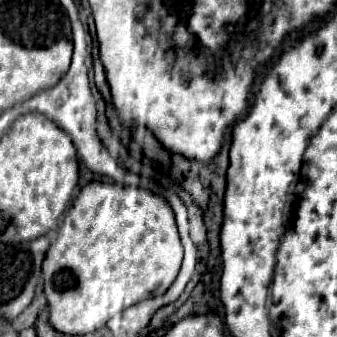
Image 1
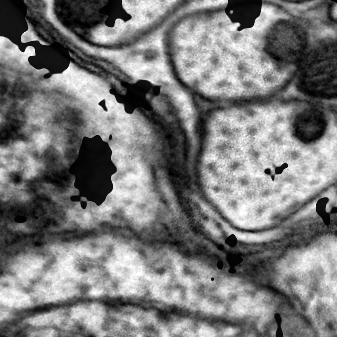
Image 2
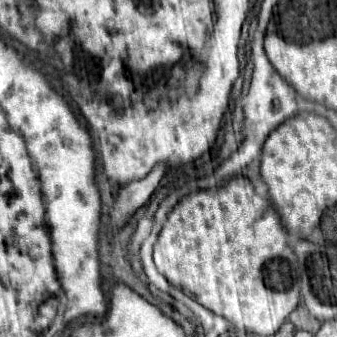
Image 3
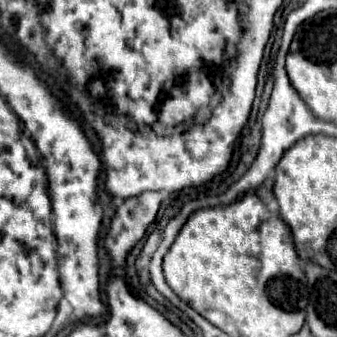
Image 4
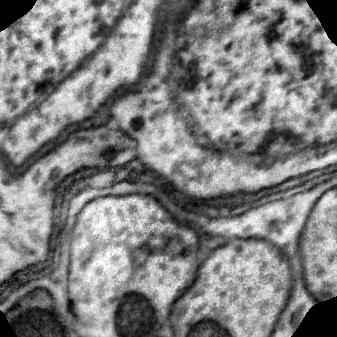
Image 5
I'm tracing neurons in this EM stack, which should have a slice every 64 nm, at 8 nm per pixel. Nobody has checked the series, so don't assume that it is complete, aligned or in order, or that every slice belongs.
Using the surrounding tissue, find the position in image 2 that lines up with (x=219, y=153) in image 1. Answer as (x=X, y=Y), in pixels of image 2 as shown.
(x=132, y=220)

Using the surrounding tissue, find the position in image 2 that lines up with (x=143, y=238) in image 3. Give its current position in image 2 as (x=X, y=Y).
(x=220, y=230)

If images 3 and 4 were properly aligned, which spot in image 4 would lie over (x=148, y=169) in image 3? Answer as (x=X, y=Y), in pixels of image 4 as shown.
(x=160, y=182)

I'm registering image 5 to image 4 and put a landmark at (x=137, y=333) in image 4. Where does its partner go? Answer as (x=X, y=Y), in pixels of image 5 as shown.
(x=18, y=216)

